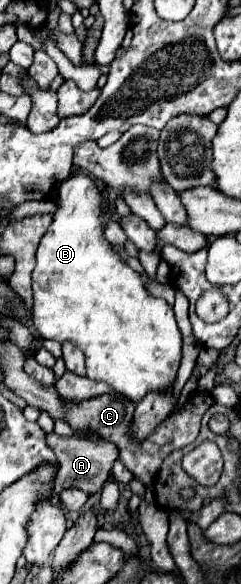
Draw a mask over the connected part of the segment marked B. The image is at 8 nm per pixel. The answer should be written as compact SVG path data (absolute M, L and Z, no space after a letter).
M72 173L68 181L58 185L56 207L54 221L40 241L36 269L32 273L32 321L38 335L42 339L74 343L86 357L88 379L108 383L114 391L124 393L124 397L134 403L138 403L148 391L162 391L170 387L176 379L182 357L182 333L176 325L172 307L164 299L148 295L140 275L128 267L126 259L120 257L104 237L106 215L100 189L86 173Z

